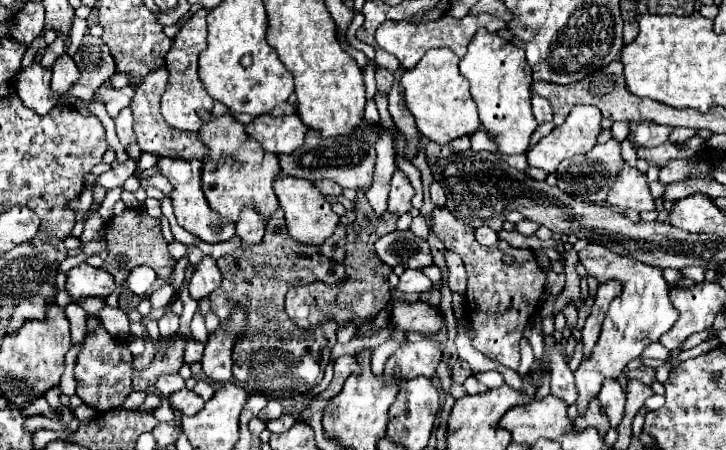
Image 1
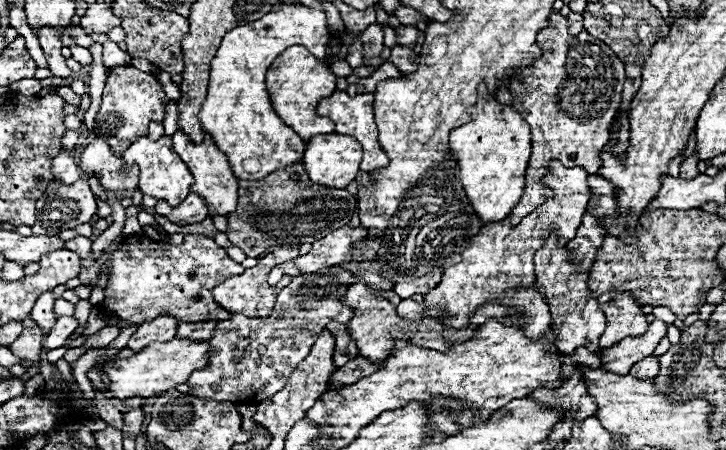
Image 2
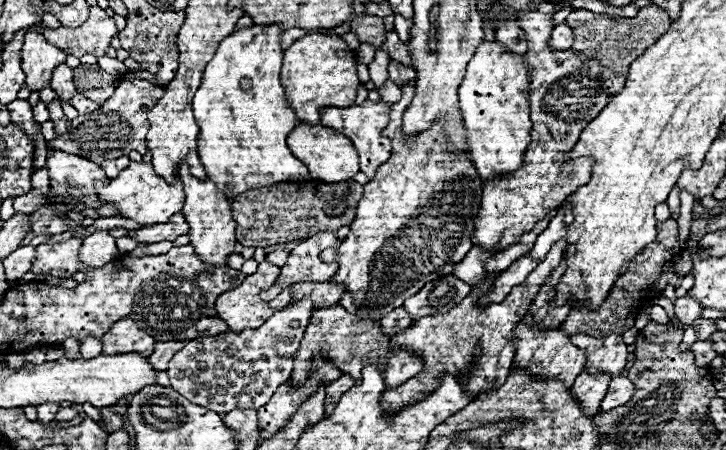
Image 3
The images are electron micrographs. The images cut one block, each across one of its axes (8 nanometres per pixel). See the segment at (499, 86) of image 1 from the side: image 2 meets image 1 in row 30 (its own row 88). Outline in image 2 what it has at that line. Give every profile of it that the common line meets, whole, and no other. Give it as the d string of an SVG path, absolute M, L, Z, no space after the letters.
M484 82L478 86L478 102L468 108L468 114L470 122L450 132L450 150L460 164L458 178L482 224L500 222L524 194L532 134L528 122L524 122L512 106L502 106L496 94L488 92Z

